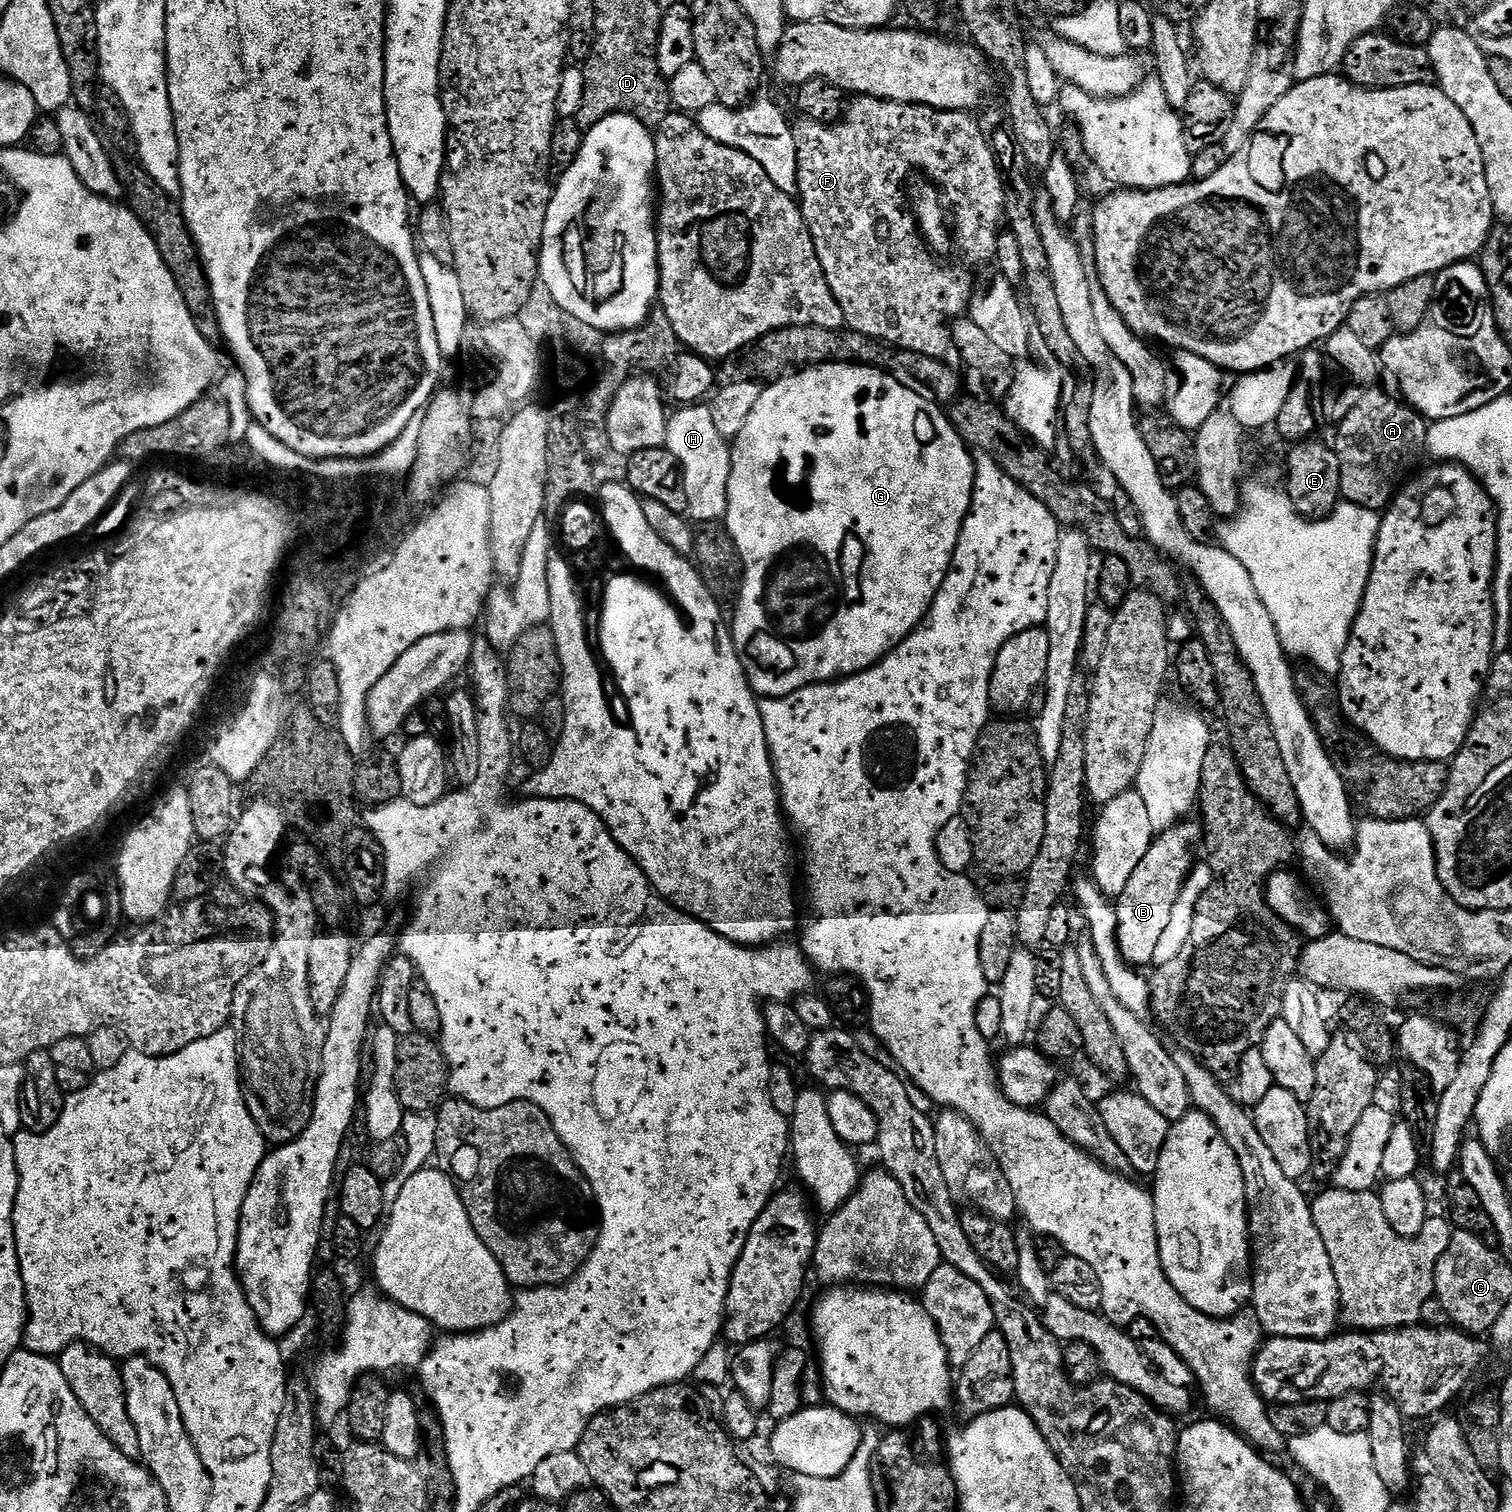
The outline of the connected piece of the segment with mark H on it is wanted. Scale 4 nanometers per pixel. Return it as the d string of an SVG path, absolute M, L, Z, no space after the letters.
M704 402L693 403L693 408L684 408L677 416L673 415L669 419L664 442L668 452L674 454L674 458L680 463L684 474L687 515L696 522L723 521L728 515L732 453L726 443L726 437L718 434L718 426L714 426L711 407L702 403Z

